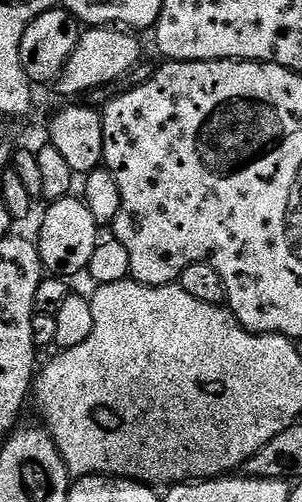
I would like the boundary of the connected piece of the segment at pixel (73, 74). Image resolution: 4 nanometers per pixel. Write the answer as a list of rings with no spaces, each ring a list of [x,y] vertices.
[[[116,26],[82,30],[79,45],[75,45],[75,53],[71,53],[67,65],[63,65],[63,73],[55,80],[58,93],[85,95],[96,87],[109,87],[119,82],[124,75],[132,76],[142,62],[141,43],[133,35],[136,34],[132,30],[118,29]]]

